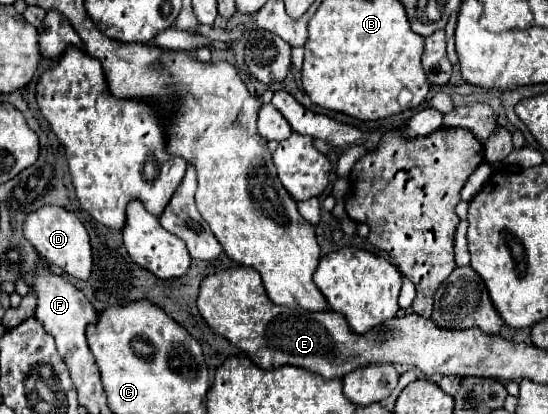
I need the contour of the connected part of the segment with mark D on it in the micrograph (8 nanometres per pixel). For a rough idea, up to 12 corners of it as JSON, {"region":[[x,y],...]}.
{"region":[[43,205],[27,215],[25,237],[51,265],[77,279],[93,267],[85,225]]}

